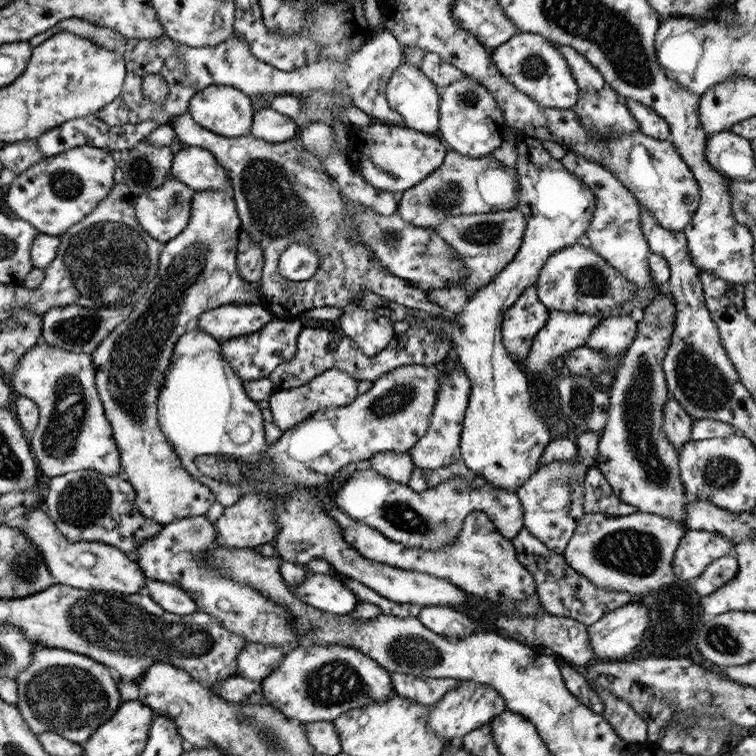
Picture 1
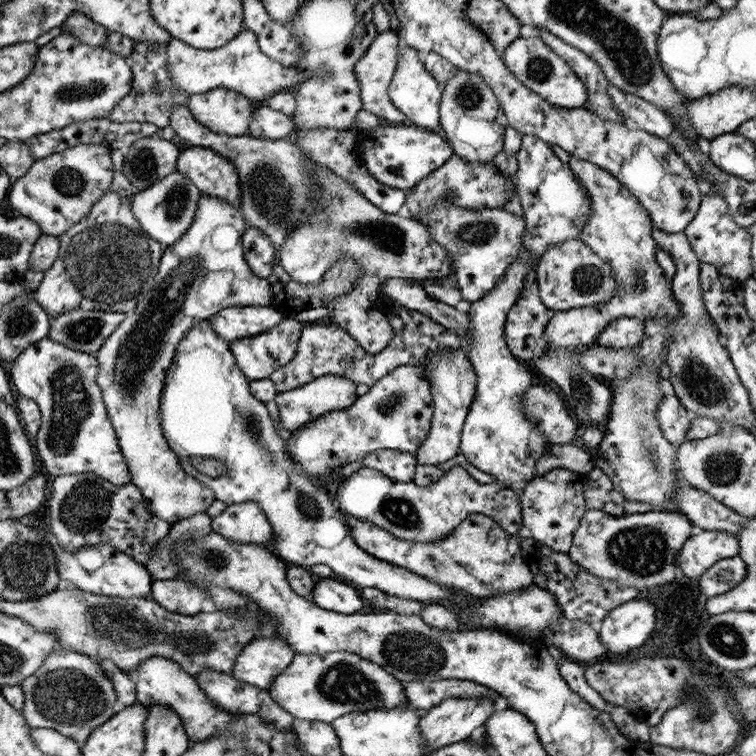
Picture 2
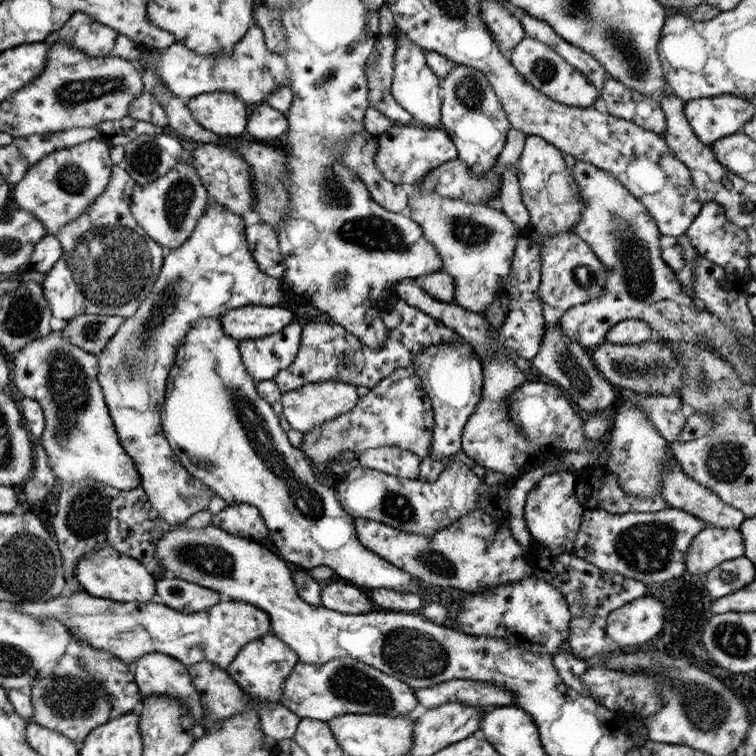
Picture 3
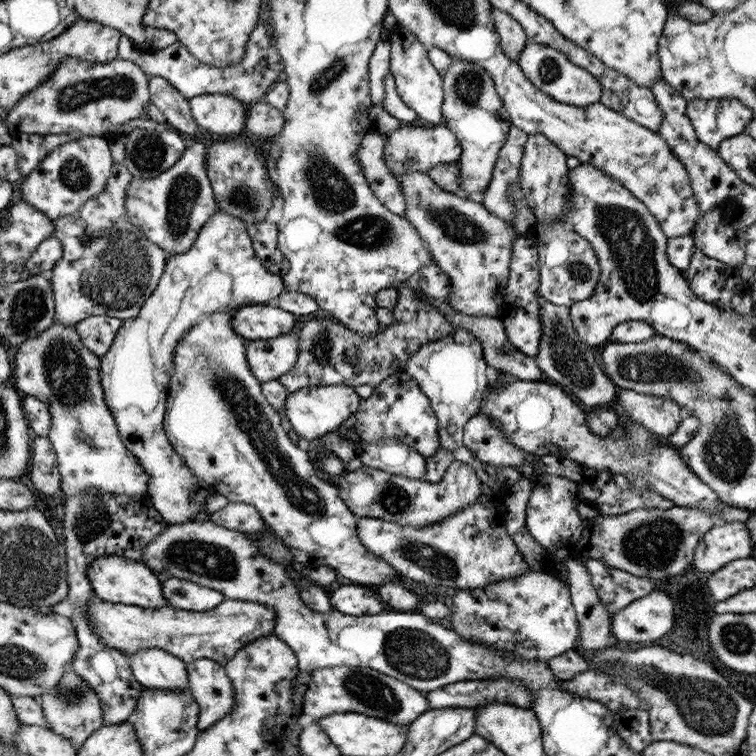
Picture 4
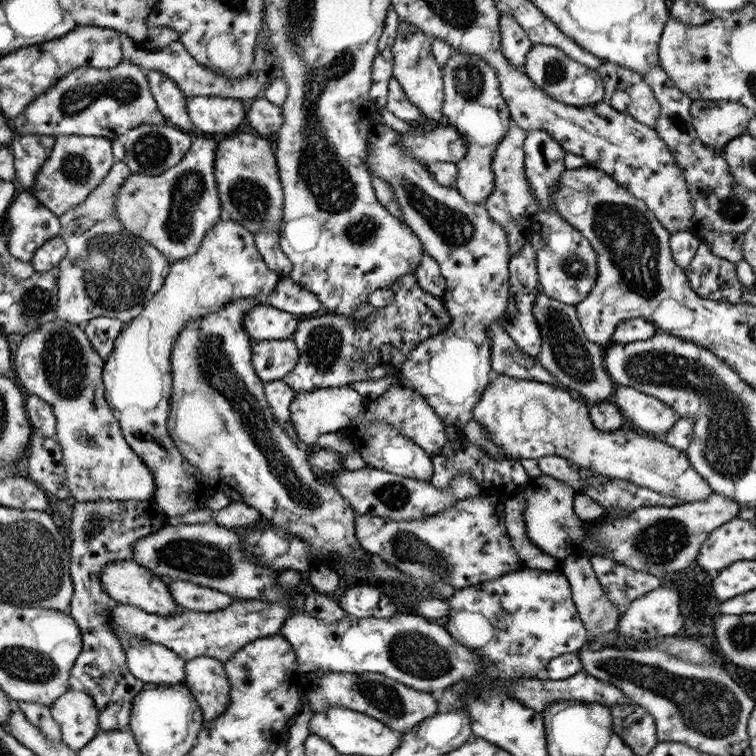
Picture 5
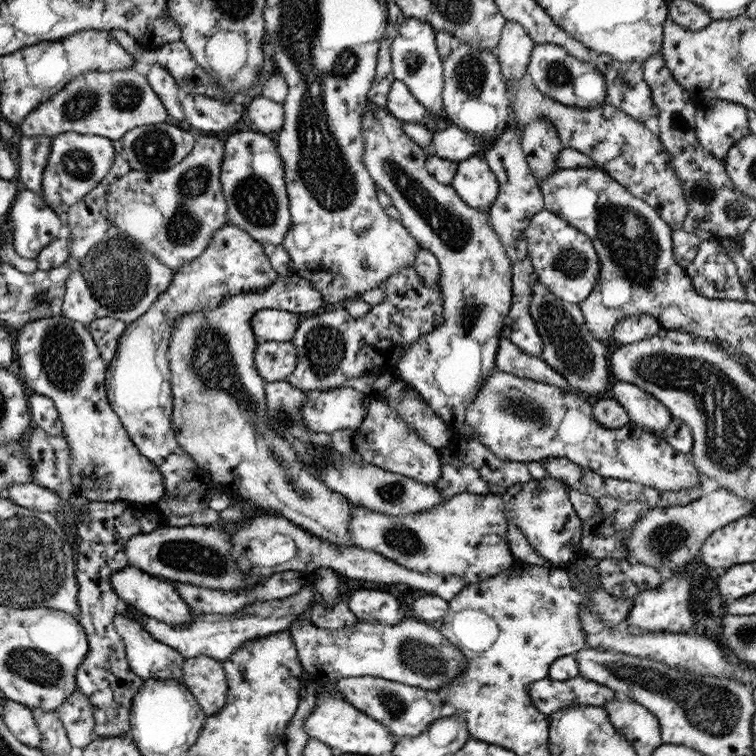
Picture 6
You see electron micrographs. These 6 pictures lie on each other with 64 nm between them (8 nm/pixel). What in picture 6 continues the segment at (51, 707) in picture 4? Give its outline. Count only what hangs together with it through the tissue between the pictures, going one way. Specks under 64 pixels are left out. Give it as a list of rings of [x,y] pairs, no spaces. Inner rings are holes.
[[[76,693],[67,696],[67,698],[57,706],[55,712],[61,721],[61,725],[63,725],[63,728],[65,729],[65,737],[69,739],[69,745],[71,745],[71,748],[73,746],[83,748],[96,738],[93,734],[93,725],[95,722],[95,720],[93,720],[93,710],[91,710],[91,704],[87,702],[85,695],[84,698],[83,694],[82,696],[77,696]]]

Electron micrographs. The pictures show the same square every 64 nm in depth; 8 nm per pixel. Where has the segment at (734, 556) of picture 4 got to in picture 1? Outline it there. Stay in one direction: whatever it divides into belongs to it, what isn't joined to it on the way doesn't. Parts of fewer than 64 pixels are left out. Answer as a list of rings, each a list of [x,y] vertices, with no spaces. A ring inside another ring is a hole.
[[[688,529],[681,537],[670,569],[674,580],[691,580],[699,576],[703,569],[713,560],[733,553],[731,541],[710,532]]]

